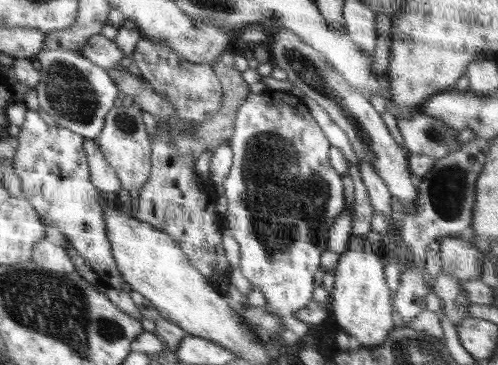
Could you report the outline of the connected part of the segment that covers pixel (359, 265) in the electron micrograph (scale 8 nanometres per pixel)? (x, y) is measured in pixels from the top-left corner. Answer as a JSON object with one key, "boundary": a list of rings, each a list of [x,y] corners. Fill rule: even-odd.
{"boundary":[[[350,237],[347,251],[340,254],[340,261],[332,273],[335,279],[330,293],[332,313],[340,329],[348,333],[354,342],[367,348],[374,348],[386,340],[398,326],[394,316],[393,301],[386,284],[384,264],[364,238]]]}

